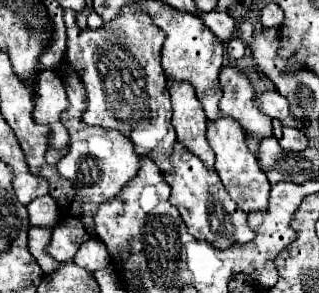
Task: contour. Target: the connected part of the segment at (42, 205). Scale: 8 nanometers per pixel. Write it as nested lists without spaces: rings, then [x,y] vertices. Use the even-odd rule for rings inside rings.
[[[49,194],[35,198],[27,206],[27,210],[29,210],[29,222],[35,228],[53,228],[59,222],[59,210]]]

